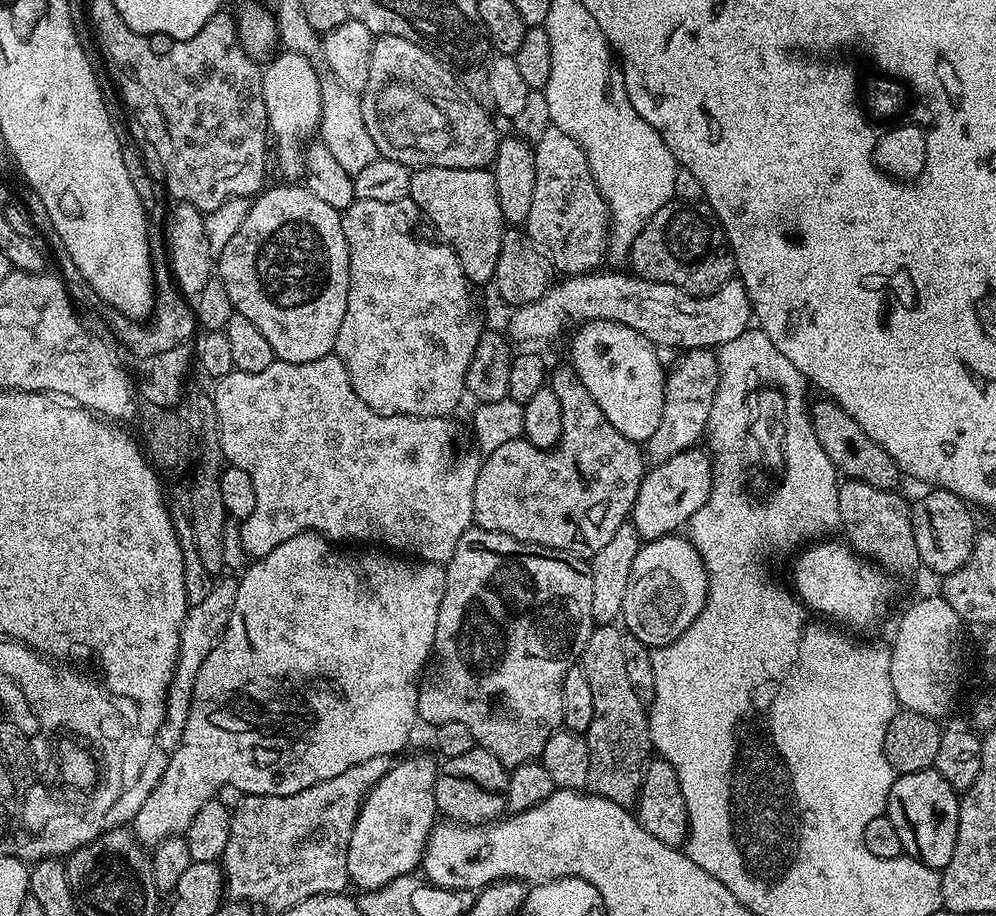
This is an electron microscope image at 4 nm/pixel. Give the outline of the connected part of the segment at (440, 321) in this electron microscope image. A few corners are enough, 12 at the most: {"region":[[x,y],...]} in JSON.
{"region":[[420,207],[341,215],[334,354],[383,416],[451,417],[486,330]]}

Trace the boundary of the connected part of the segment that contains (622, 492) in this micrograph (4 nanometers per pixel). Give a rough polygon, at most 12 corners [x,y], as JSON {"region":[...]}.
{"region":[[571,363],[552,448],[485,455],[475,527],[590,558],[646,471]]}

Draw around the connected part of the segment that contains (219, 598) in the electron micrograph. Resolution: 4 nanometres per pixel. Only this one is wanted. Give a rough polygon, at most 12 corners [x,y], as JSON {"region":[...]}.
{"region":[[220,578],[189,607],[154,739],[165,754],[182,738],[194,678],[220,641],[235,579]]}

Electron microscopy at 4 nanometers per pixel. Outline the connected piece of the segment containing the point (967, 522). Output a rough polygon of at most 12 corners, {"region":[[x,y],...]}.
{"region":[[931,489],[913,503],[921,565],[963,566],[978,527],[967,501]]}

